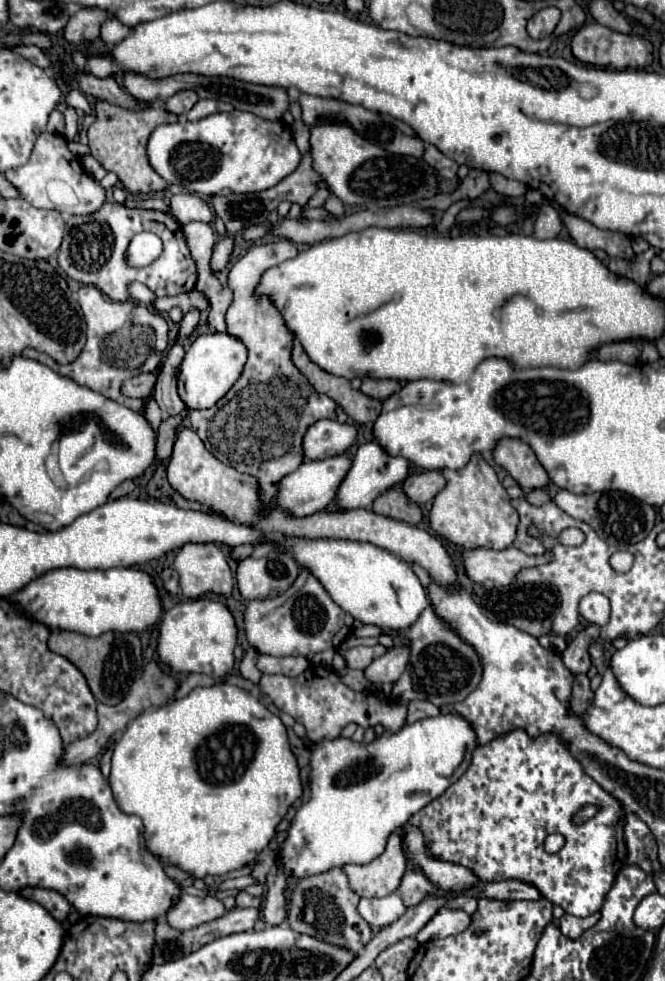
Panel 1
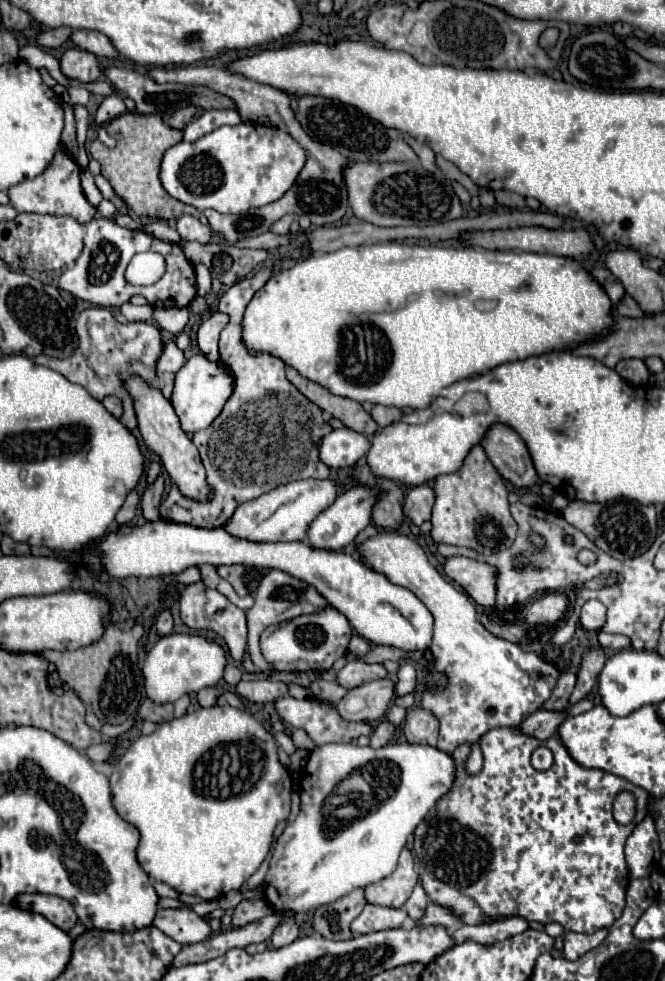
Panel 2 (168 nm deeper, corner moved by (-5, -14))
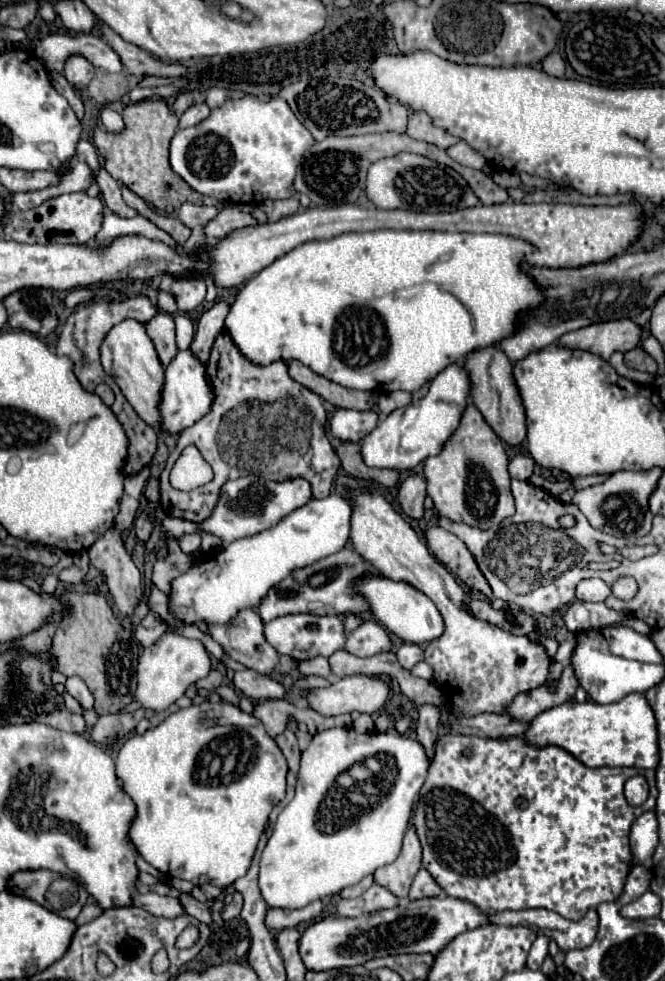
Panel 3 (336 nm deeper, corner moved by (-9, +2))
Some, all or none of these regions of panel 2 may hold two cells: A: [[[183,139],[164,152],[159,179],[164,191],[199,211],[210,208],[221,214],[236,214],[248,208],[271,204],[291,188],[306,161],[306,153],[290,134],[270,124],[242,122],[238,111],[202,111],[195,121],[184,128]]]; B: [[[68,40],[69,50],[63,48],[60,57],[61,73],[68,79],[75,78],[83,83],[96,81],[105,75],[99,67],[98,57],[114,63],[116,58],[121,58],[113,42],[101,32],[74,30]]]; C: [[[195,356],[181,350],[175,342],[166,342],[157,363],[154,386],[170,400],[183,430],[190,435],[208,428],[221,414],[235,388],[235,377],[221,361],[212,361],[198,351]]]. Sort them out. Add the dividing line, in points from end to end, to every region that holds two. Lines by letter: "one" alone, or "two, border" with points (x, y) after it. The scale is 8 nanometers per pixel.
A: two, border (242, 122), (223, 124), (193, 141), (184, 140)
B: two, border (71, 45), (74, 44), (82, 49), (91, 51), (97, 57)
C: two, border (187, 355), (184, 363), (175, 374), (170, 399)

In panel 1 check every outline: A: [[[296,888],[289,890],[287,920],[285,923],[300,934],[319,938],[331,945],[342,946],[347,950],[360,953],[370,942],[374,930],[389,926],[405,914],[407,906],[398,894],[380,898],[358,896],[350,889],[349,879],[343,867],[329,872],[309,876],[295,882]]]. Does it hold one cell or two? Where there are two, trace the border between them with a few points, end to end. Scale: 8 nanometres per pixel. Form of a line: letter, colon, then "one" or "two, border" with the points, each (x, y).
A: two, border (361, 897), (356, 907), (357, 912), (373, 930)

